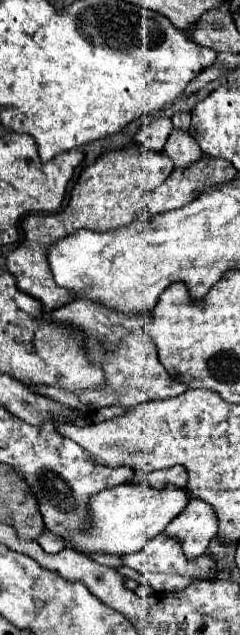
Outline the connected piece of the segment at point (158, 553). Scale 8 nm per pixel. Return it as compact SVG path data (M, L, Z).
M164 533L150 539L142 551L122 557L126 567L142 575L176 573L176 575L188 575L188 577L206 577L214 569L212 559L214 559L212 555L200 555L194 561L186 561L178 541L166 537Z

